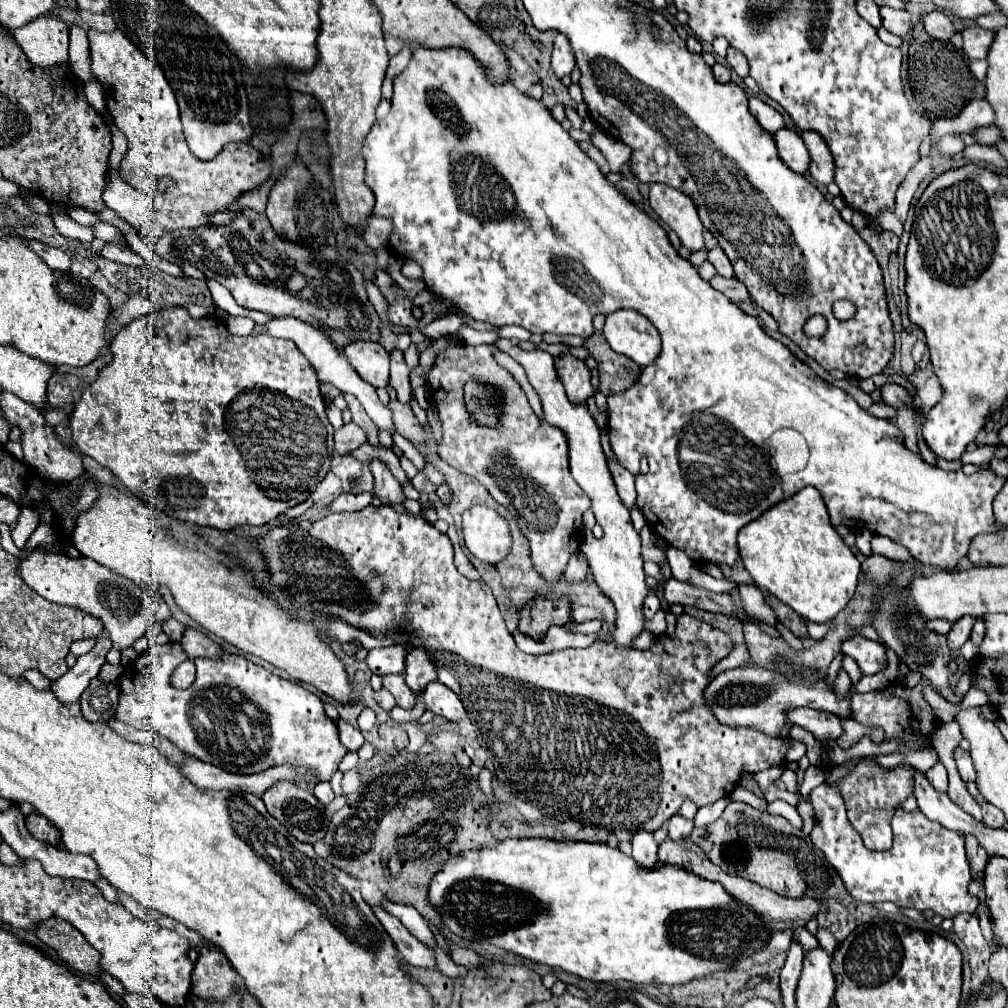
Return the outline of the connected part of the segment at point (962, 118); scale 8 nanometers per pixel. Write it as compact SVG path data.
M975 99L971 101L955 119L941 119L933 133L935 135L971 135L975 127L989 127L993 125L995 113L993 107L987 103L987 99Z

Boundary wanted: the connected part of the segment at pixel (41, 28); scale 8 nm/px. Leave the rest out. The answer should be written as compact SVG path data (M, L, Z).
M55 15L39 17L19 29L11 29L9 35L15 37L29 61L39 67L67 63L69 59L69 27Z

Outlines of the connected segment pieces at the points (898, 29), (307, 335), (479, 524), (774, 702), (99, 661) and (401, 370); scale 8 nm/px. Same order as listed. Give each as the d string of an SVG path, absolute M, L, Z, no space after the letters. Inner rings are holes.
M881 7L883 27L899 37L905 37L911 29L911 15L907 11L897 11L891 7Z
M273 317L271 321L267 321L267 323L263 325L263 329L265 329L265 333L271 335L271 337L291 339L291 341L299 347L299 351L305 355L305 359L311 363L311 367L315 367L315 373L319 375L319 381L321 381L321 383L331 383L331 385L335 385L335 387L337 387L339 391L343 391L343 393L353 393L353 395L361 401L361 405L365 407L367 415L371 417L371 421L373 421L379 429L387 431L389 435L395 433L395 425L393 425L393 419L391 419L391 411L389 411L387 405L383 405L383 403L379 401L379 397L377 397L377 393L375 393L375 387L369 385L367 381L363 381L363 379L359 377L359 373L351 367L351 363L345 359L345 355L343 355L339 349L335 349L335 345L331 343L329 335L325 335L319 327L309 325L309 323L303 323L303 321L293 319L293 317Z
M475 505L463 513L463 539L471 555L489 565L503 561L511 549L507 519L487 505Z
M755 663L723 671L705 689L705 701L721 723L731 727L737 725L757 727L765 735L773 735L773 737L785 737L789 733L791 723L787 723L787 711L791 711L791 707L813 707L813 709L823 709L833 713L842 719L851 719L853 717L851 695L853 689L845 695L845 699L839 699L835 695L835 683L827 687L825 677L823 681L813 681L813 683L789 681L785 675L771 671L767 667L759 667Z
M103 635L89 653L81 655L77 659L77 663L51 685L55 695L63 703L71 703L71 701L79 699L81 693L87 689L89 681L99 673L109 649L111 649L111 639L107 639L107 635Z
M395 349L389 353L391 357L391 387L397 391L397 399L403 401L403 403L409 403L409 395L411 395L411 389L409 389L409 367L405 365L405 359L403 359L403 351Z

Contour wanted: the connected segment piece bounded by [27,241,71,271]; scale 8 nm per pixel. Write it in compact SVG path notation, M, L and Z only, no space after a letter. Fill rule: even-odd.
M27 241L29 247L55 271L69 271L69 265L71 265L71 257L59 249L59 247L51 247L51 245L45 245L45 243L39 243L39 241Z

